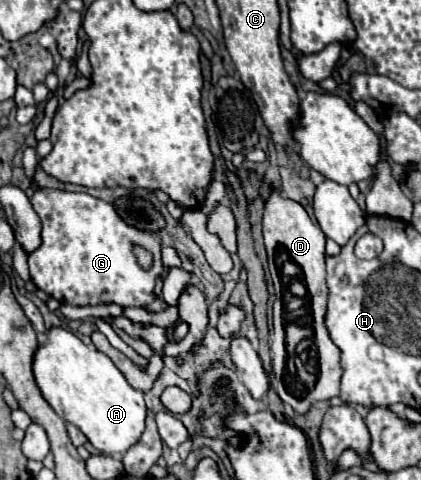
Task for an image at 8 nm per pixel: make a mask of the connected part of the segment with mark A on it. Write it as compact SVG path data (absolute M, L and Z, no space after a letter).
M53 327L47 337L49 343L37 349L33 361L33 373L43 397L59 417L79 427L97 451L105 455L123 455L141 439L145 429L144 393L127 383L105 353L81 343L71 331Z

